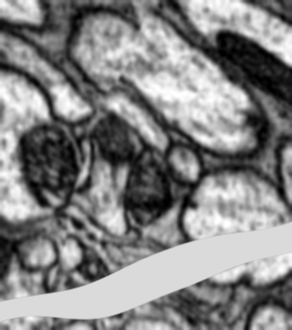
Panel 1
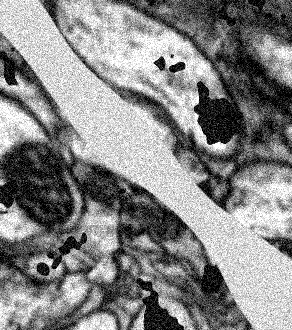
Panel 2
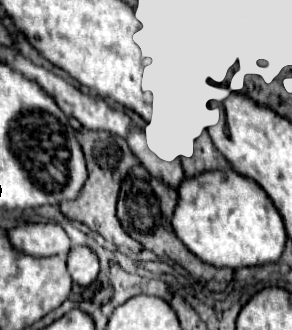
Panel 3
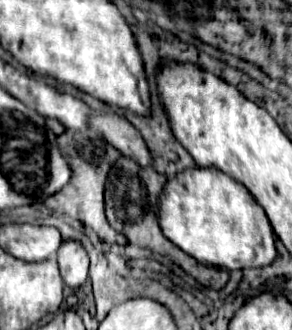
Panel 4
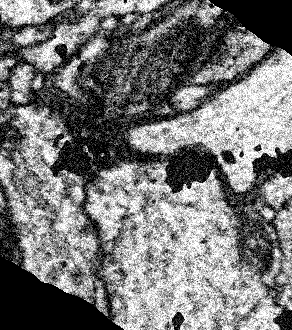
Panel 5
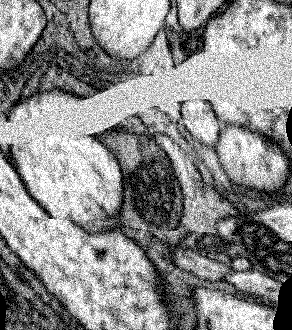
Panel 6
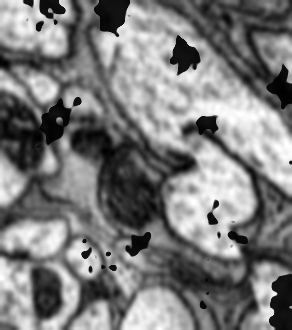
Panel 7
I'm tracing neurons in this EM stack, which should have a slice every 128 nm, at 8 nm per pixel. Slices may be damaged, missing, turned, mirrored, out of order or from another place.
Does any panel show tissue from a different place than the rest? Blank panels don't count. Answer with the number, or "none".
5

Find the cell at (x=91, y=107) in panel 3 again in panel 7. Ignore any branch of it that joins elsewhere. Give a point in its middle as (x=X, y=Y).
(x=41, y=86)

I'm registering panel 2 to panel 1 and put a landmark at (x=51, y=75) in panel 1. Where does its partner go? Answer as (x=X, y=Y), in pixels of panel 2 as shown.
(x=44, y=101)

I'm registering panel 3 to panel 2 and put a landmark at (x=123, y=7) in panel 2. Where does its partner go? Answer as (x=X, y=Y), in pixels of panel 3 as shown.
(x=114, y=6)

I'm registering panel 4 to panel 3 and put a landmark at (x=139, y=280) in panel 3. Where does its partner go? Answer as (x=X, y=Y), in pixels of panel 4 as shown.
(x=125, y=291)

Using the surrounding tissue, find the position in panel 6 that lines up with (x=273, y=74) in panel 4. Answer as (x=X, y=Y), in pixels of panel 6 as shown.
(x=20, y=302)

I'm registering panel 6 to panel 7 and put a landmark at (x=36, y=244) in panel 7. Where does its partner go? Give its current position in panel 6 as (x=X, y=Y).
(x=253, y=162)

